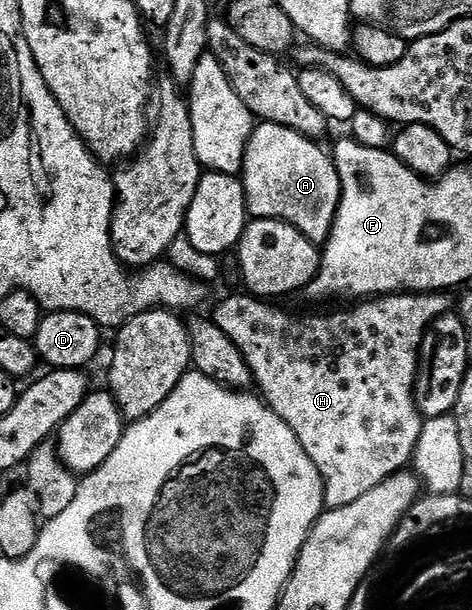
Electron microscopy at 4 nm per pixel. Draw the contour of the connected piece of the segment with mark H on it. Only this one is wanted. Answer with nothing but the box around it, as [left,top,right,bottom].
[211,292,451,508]

